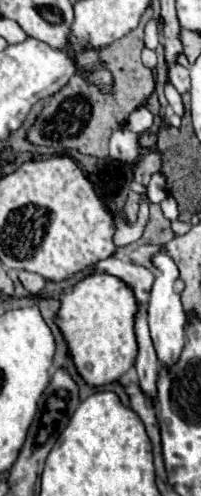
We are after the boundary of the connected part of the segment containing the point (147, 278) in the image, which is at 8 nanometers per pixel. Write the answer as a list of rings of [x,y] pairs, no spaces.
[[[108,257],[104,261],[96,261],[94,265],[90,265],[90,269],[96,273],[108,273],[108,275],[114,275],[118,279],[122,279],[136,295],[138,303],[146,305],[148,303],[148,297],[150,297],[150,287],[152,287],[152,281],[154,281],[154,273],[140,267],[140,265],[134,265],[126,259],[116,259],[116,257]]]

